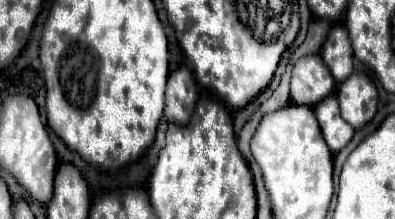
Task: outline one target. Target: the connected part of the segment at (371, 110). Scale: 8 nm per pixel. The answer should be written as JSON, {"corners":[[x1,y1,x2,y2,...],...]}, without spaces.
{"corners":[[353,72,337,88,337,98,341,106,341,116,357,130,377,112,377,86,365,72]]}

